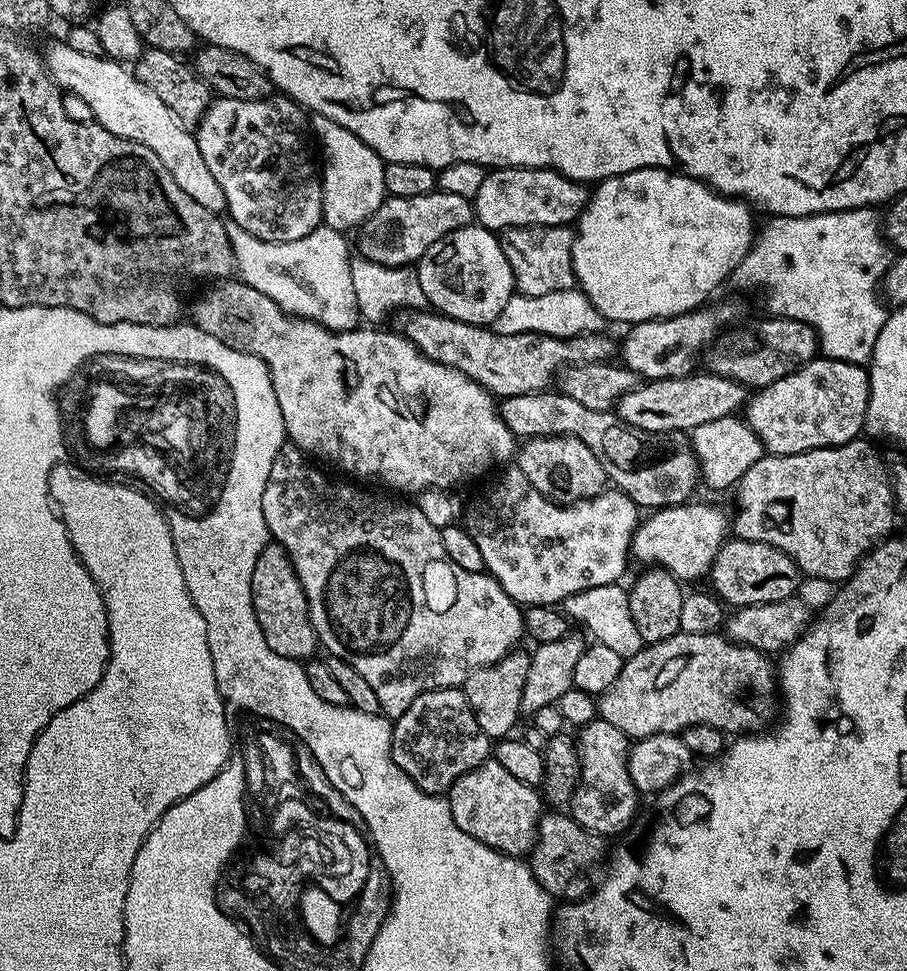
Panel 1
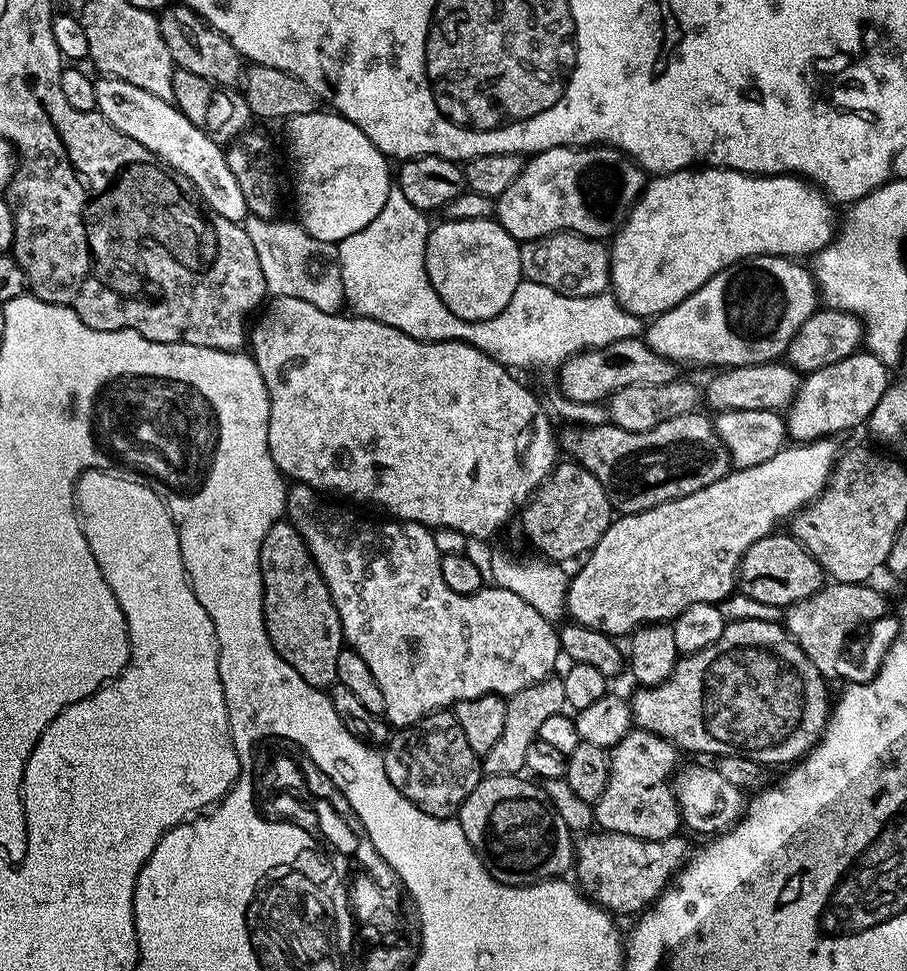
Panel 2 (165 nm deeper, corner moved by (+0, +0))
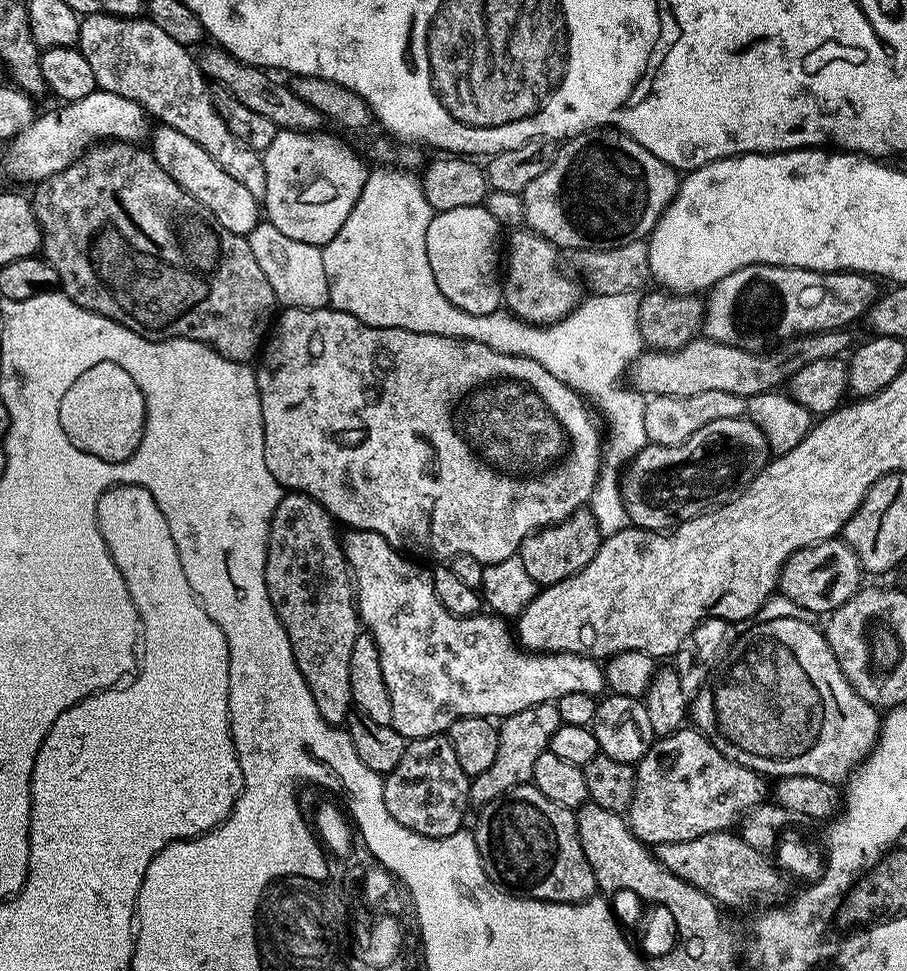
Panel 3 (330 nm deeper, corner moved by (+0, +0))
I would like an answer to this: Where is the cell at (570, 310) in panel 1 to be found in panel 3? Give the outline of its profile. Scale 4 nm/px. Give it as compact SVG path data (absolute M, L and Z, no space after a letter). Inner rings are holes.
M395 166L384 167L388 168L373 167L369 171L364 193L358 198L354 210L350 210L346 222L342 222L342 230L338 230L338 234L334 234L334 238L330 238L330 242L323 245L320 257L326 270L328 304L337 312L350 314L375 328L397 328L422 334L453 336L459 340L473 340L482 346L490 346L490 350L498 350L498 354L530 358L538 362L538 366L550 370L550 374L554 374L558 382L566 382L566 386L591 401L598 412L600 407L609 432L606 432L606 439L602 444L600 477L596 489L592 491L590 511L598 522L601 537L613 536L629 527L630 521L620 489L622 469L648 444L646 426L642 419L645 413L645 397L635 388L622 383L628 367L646 348L638 326L641 293L589 295L589 300L588 297L581 299L578 307L569 316L553 324L528 324L507 310L497 310L485 316L466 314L466 310L458 310L458 306L454 306L450 298L446 298L446 294L438 290L438 282L434 282L434 270L430 270L430 258L426 258L426 230L434 213L430 202L426 202L424 191L420 189L420 176Z

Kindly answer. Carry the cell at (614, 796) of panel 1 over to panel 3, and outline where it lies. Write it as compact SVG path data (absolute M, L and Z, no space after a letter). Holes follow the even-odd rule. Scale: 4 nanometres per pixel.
M692 726L659 737L635 765L635 771L636 789L626 819L632 833L649 846L735 829L750 809L766 800L765 777L726 758Z

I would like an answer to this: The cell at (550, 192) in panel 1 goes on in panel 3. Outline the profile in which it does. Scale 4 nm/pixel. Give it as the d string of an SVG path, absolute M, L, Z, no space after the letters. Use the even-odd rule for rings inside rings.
M605 126L591 128L580 136L571 137L556 149L554 162L522 193L524 197L524 224L531 231L546 238L557 249L610 250L621 248L635 240L644 240L658 218L670 206L680 188L681 177L677 169L670 167L662 158L654 158L646 146L634 142L618 128Z

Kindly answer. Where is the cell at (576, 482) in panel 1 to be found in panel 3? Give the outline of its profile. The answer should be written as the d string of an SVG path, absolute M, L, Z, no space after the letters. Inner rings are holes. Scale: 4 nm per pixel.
M587 507L579 508L560 524L551 524L539 532L527 536L520 544L519 558L526 574L534 578L538 586L557 584L574 574L578 574L598 554L602 537L598 530L598 522Z

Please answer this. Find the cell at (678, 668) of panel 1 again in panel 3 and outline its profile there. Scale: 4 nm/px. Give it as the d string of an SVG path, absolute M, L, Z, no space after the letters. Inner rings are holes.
M774 618L770 622L753 623L748 626L752 628L746 629L745 632L741 631L736 637L736 643L728 649L726 659L713 671L708 683L701 686L691 701L690 716L693 721L696 719L694 721L696 731L705 736L718 751L726 754L726 758L759 772L765 778L805 776L806 778L822 778L822 782L830 782L840 786L871 754L872 748L880 736L882 716L874 705L868 704L856 693L854 686L850 686L846 674L842 674L842 666L838 666L838 658L834 658L834 650L830 650L823 631L819 627L815 628L812 623L811 619Z

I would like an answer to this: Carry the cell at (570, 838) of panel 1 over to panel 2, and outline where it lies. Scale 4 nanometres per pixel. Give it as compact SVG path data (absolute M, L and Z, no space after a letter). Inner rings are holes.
M589 831L574 844L575 883L598 907L617 917L635 917L655 904L660 893L672 883L673 876L684 867L690 855L687 838L687 835L677 834L661 840L643 840L630 834Z

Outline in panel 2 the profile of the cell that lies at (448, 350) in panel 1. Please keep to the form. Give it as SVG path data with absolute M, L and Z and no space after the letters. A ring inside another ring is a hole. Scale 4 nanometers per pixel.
M640 336L622 338L604 348L589 348L565 360L559 365L560 388L563 399L582 402L583 404L600 404L607 401L622 386L662 386L666 382L674 382L678 378L678 366L672 360L662 358L662 354L654 354L650 346Z

